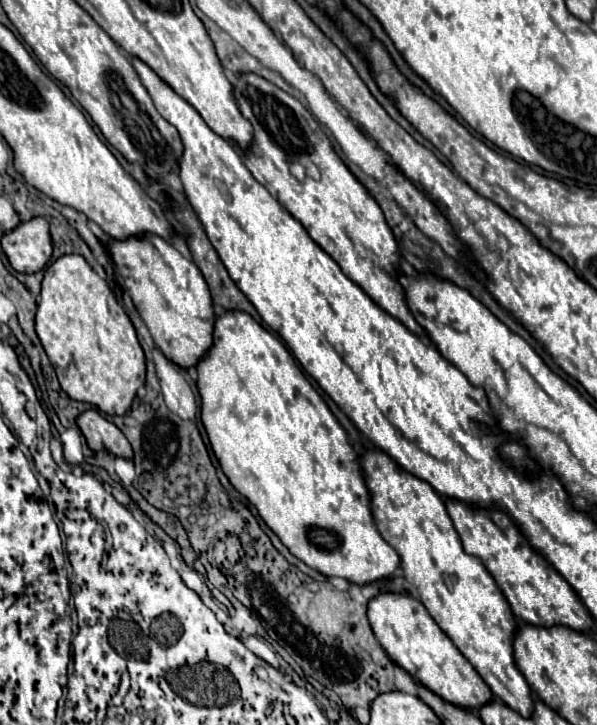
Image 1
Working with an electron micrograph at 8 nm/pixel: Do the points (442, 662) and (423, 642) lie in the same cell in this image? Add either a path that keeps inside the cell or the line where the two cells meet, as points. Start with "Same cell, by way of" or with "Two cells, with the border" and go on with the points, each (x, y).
Same cell, by way of (435, 650)

